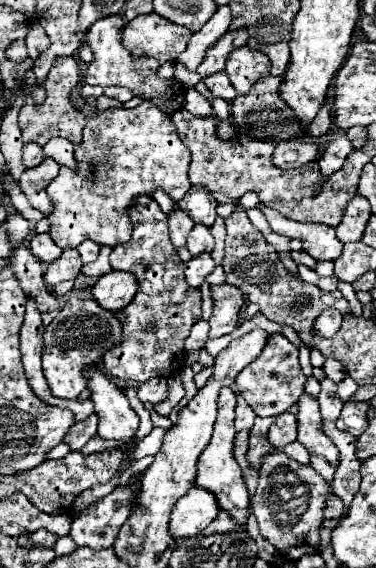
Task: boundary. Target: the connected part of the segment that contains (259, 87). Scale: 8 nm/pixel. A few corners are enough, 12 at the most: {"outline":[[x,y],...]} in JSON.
{"outline":[[265,76],[231,102],[241,134],[273,144],[307,138]]}

